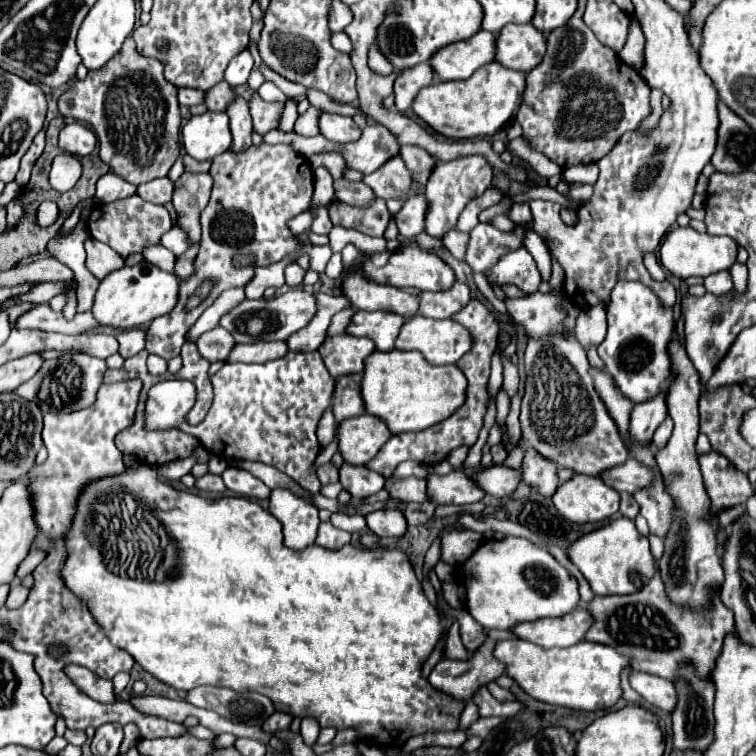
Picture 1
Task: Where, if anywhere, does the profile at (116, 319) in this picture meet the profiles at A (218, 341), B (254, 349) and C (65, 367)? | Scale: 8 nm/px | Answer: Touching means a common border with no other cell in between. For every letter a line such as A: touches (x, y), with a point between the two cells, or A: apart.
A: apart
B: apart
C: apart

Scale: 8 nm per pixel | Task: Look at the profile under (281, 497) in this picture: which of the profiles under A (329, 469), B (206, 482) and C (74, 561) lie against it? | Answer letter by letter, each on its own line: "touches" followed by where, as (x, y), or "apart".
A: apart
B: apart
C: touches (282, 532)

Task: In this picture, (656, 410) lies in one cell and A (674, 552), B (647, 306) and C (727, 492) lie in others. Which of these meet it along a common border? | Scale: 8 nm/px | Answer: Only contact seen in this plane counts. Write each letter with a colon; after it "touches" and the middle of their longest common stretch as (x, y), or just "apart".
A: touches (665, 400)
B: touches (652, 397)
C: apart

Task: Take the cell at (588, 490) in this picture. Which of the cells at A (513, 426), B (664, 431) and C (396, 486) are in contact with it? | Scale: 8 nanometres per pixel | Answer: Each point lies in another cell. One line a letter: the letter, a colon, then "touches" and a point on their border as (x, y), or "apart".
A: apart
B: apart
C: apart

